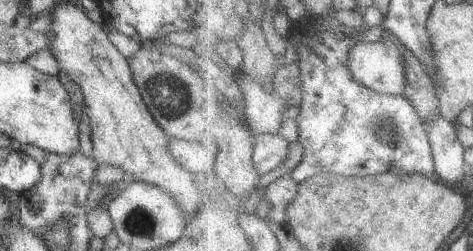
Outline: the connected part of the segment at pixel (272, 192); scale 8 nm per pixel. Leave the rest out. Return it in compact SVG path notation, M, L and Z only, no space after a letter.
M282 175L272 182L265 192L265 197L270 203L269 221L287 226L290 205L300 192L301 182L296 181L291 175Z

